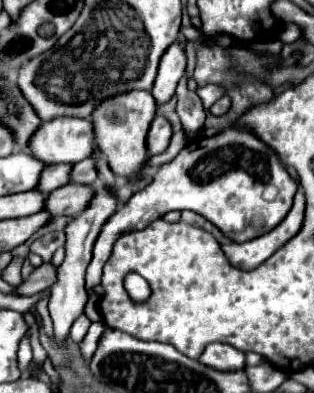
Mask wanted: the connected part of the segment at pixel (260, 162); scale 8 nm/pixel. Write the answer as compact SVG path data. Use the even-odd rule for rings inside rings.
M226 129L214 137L192 139L186 145L192 147L184 147L172 161L164 163L152 183L132 195L132 199L122 205L102 227L102 233L94 245L92 263L86 271L88 302L84 313L88 314L86 317L90 317L90 321L100 321L100 315L92 313L99 312L97 301L100 296L95 293L94 287L100 283L102 267L110 259L112 247L120 235L140 231L158 217L164 217L168 211L190 209L214 223L232 241L242 243L272 231L288 215L298 185L282 167L276 151L262 139L246 131ZM266 185L276 185L280 189L274 201L262 199L262 191L266 189Z

